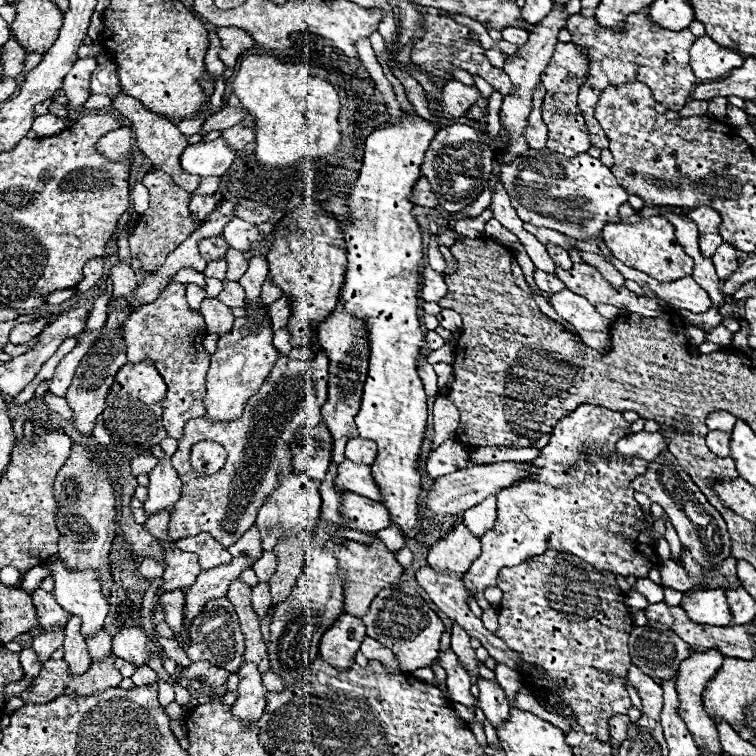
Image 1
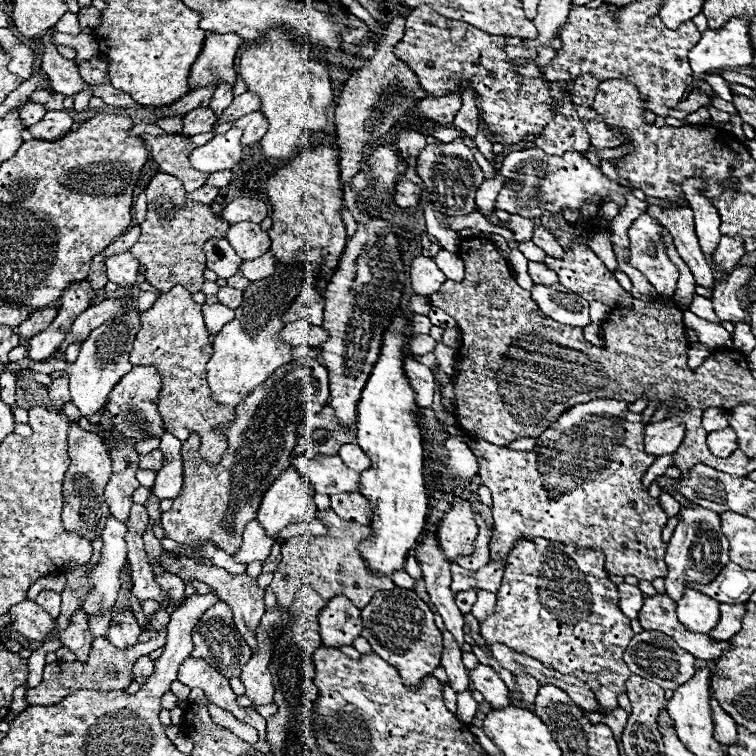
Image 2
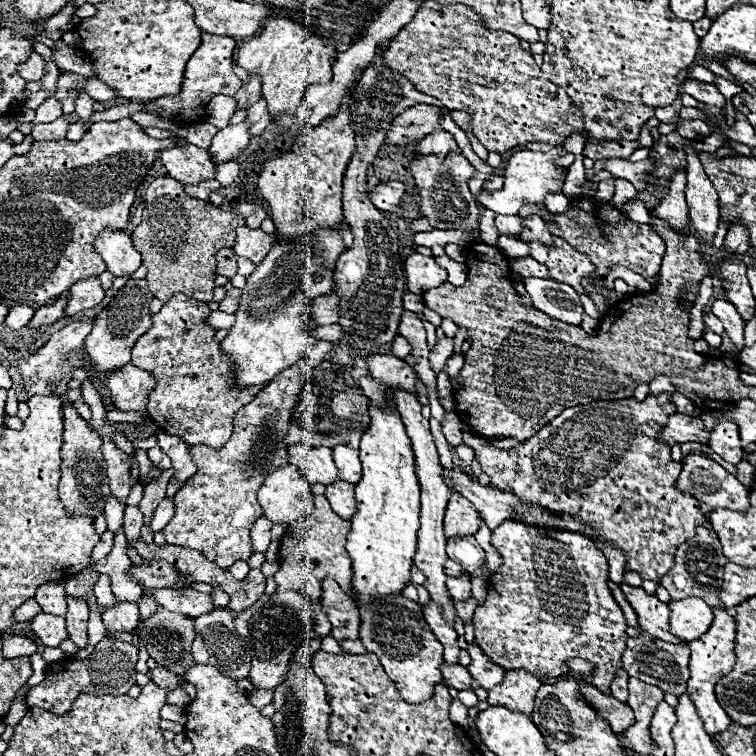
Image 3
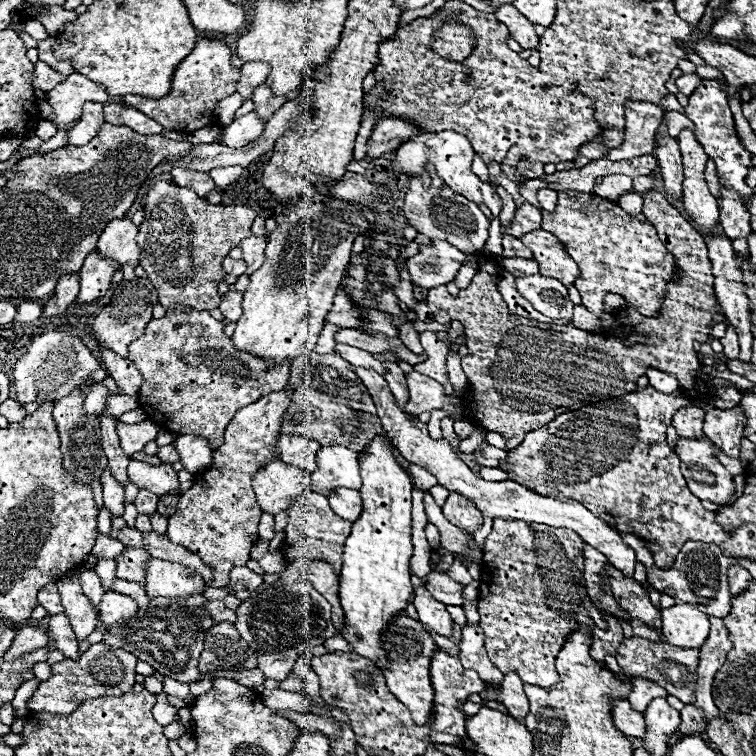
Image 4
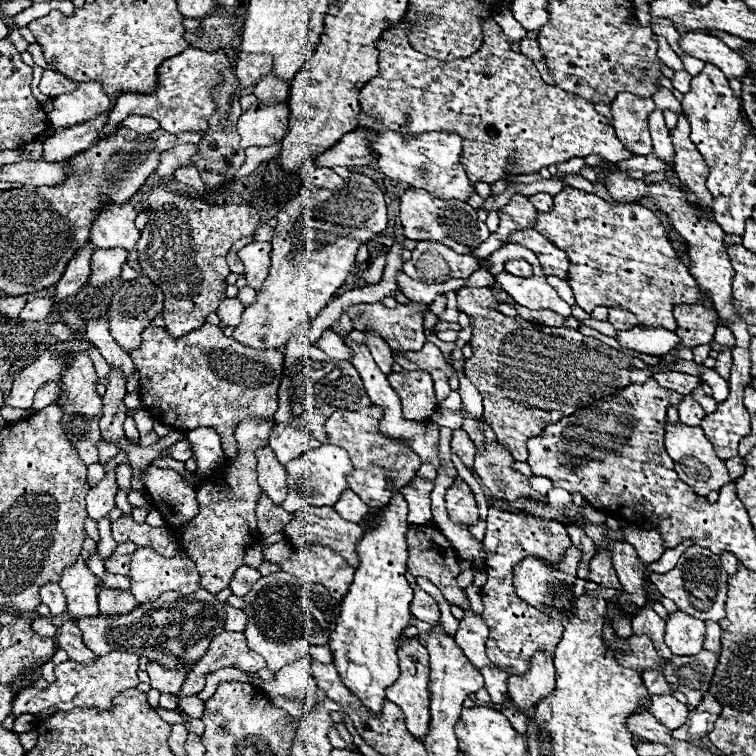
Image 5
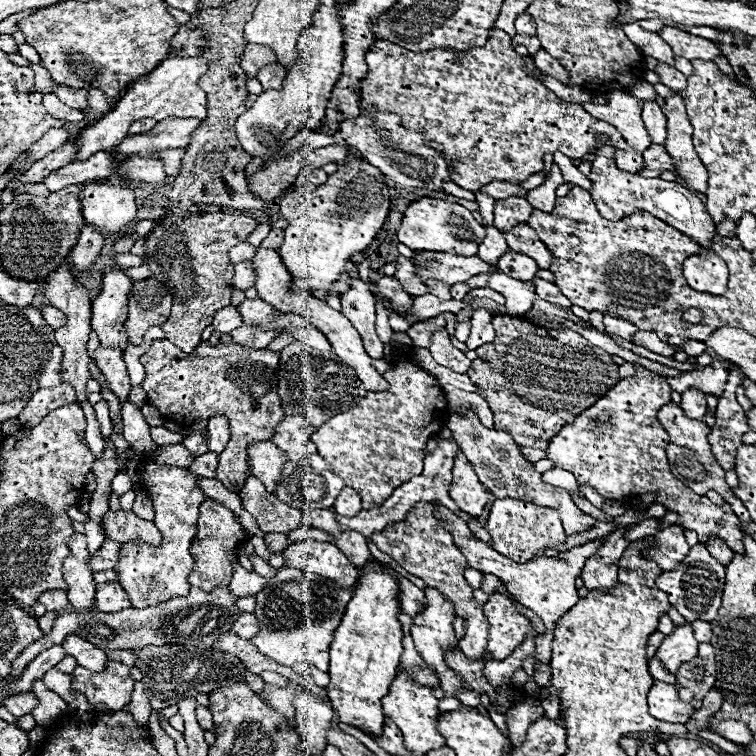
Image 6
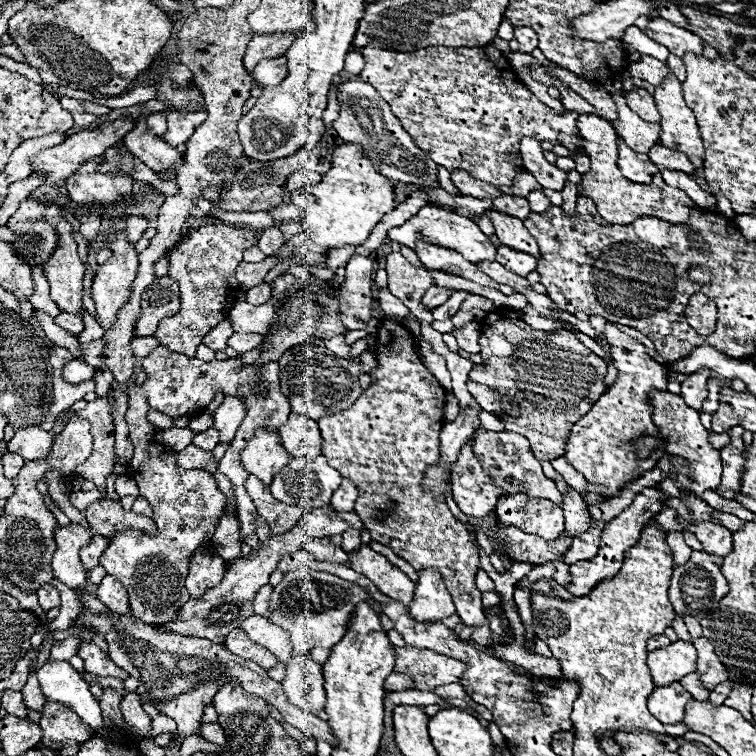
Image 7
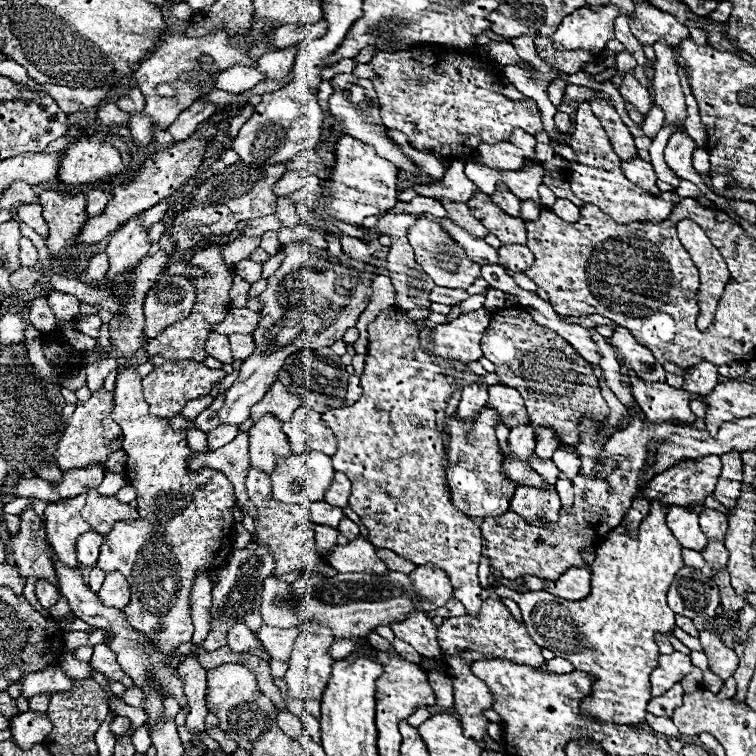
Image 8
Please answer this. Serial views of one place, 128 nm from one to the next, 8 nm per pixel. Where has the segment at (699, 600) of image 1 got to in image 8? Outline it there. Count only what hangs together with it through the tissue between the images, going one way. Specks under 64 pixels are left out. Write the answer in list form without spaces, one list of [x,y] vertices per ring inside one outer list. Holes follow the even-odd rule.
[[[676,650],[672,654],[660,654],[658,666],[650,674],[652,696],[664,694],[672,684],[680,682],[690,670],[692,670],[690,654],[682,654]]]

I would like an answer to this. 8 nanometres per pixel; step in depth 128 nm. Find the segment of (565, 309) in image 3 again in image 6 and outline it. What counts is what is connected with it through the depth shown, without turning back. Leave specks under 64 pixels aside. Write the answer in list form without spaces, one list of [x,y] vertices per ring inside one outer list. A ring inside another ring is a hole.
[[[504,272],[492,274],[488,286],[506,296],[506,310],[510,316],[522,316],[534,306],[534,300],[538,298],[532,282],[516,280]]]

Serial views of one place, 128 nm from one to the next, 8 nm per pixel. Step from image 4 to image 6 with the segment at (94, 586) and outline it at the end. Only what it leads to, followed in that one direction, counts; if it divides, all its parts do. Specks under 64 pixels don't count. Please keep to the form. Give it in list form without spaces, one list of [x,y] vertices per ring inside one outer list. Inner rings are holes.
[[[92,520],[84,522],[84,526],[86,526],[88,554],[90,554],[90,556],[96,556],[96,550],[100,550],[100,546],[102,546],[102,542],[104,542],[104,534],[102,534],[100,526],[98,526],[96,522],[92,522]]]

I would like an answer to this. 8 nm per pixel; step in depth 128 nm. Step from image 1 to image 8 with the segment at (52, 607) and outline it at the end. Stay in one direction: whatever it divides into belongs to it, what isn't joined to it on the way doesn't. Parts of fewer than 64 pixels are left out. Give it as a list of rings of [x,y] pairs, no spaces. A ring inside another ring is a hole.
[[[38,580],[38,582],[36,582],[36,598],[38,598],[38,602],[40,602],[44,608],[50,608],[50,606],[54,606],[54,604],[58,602],[60,594],[58,594],[58,588],[56,588],[52,582],[48,582],[48,580]]]

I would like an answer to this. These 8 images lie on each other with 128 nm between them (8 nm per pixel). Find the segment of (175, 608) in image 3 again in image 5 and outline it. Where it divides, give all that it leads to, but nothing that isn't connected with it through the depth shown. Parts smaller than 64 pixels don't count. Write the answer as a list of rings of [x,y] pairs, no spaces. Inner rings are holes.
[[[226,604],[226,628],[224,630],[234,630],[234,632],[244,632],[246,628],[246,614],[240,608],[232,608]]]

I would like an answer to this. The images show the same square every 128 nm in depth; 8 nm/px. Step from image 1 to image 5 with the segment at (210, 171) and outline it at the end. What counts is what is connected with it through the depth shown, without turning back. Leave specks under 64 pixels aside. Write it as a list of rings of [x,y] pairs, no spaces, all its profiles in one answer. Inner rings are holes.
[[[254,104],[238,118],[240,146],[270,146],[280,142],[286,134],[288,114],[288,104]]]

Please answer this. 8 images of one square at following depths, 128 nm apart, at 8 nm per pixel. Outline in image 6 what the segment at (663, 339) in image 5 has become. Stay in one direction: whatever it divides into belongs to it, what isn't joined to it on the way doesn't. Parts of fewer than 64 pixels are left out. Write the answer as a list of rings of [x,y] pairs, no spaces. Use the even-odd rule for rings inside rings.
[[[638,330],[638,332],[632,336],[632,342],[634,342],[636,346],[644,346],[644,348],[648,348],[648,350],[660,354],[660,356],[668,356],[668,358],[674,356],[676,350],[678,350],[678,348],[674,348],[674,346],[670,346],[670,344],[664,344],[660,338],[656,338],[654,332],[646,332],[646,330]],[[688,340],[688,342],[684,342],[684,344],[680,346],[680,350],[686,352],[688,356],[700,356],[700,354],[704,354],[704,352],[716,356],[716,354],[714,354],[706,344],[704,344],[704,342],[696,342],[696,340]]]

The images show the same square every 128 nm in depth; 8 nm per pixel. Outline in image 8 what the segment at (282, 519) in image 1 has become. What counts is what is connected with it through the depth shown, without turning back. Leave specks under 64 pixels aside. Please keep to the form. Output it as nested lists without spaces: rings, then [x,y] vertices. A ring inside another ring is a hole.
[[[272,414],[262,416],[250,428],[250,466],[272,474],[276,460],[290,456],[288,438],[282,432],[282,422]]]

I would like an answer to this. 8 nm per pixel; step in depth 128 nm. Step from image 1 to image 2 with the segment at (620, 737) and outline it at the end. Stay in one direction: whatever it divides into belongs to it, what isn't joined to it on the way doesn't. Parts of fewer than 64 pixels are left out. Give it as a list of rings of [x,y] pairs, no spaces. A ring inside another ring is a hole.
[[[616,708],[614,712],[604,712],[604,720],[602,722],[606,726],[610,726],[610,730],[614,732],[614,736],[622,736],[626,720],[628,720],[628,714],[622,708]]]

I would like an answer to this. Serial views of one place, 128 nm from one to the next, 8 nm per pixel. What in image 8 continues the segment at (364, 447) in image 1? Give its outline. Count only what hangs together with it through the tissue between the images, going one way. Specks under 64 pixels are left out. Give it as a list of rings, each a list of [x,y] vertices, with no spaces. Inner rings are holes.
[[[306,452],[306,454],[292,454],[276,462],[276,470],[270,474],[272,480],[272,494],[276,500],[286,504],[312,504],[316,500],[324,500],[324,492],[328,492],[328,484],[332,484],[334,468],[330,456],[320,452]]]

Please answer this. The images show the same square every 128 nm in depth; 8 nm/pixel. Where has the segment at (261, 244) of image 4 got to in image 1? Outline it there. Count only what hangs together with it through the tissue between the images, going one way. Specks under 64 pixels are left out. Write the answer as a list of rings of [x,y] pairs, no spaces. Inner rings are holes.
[[[234,218],[222,232],[222,238],[228,242],[228,246],[244,252],[252,246],[252,242],[258,242],[264,238],[262,232],[258,232],[256,226],[244,222],[242,218]]]

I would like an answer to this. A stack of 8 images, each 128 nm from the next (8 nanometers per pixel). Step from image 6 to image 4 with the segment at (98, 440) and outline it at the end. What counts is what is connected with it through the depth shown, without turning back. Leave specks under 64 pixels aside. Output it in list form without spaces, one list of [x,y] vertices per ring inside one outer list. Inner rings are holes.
[[[100,510],[100,514],[98,514],[98,530],[100,530],[100,534],[104,534],[104,536],[110,536],[110,524],[112,524],[112,518],[110,518],[110,510]]]

